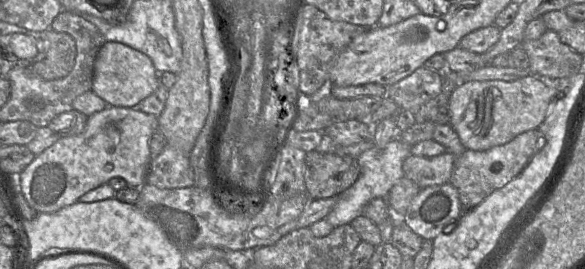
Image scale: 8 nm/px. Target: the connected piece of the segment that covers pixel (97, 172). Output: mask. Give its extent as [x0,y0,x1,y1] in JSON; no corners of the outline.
[19,106,158,213]

